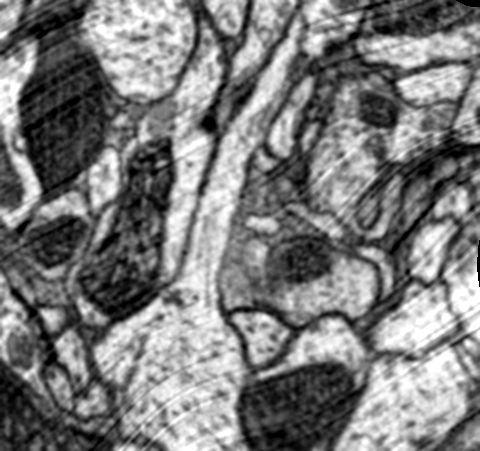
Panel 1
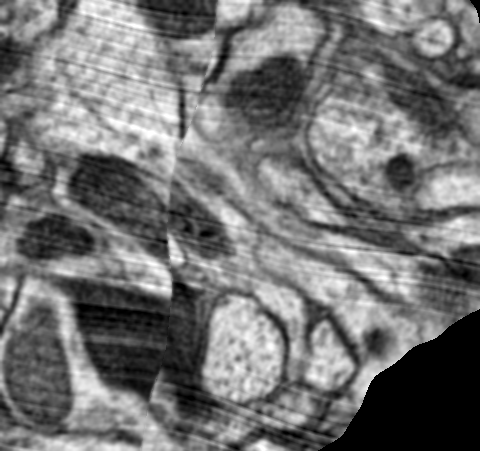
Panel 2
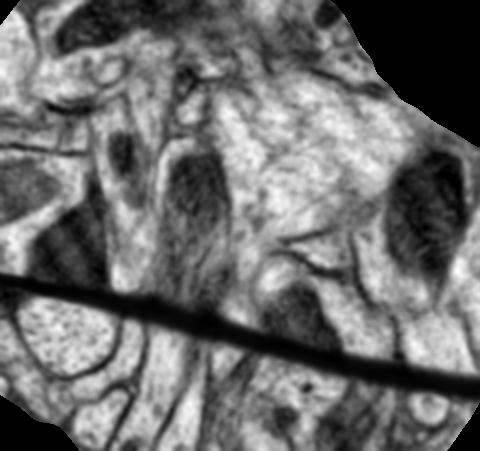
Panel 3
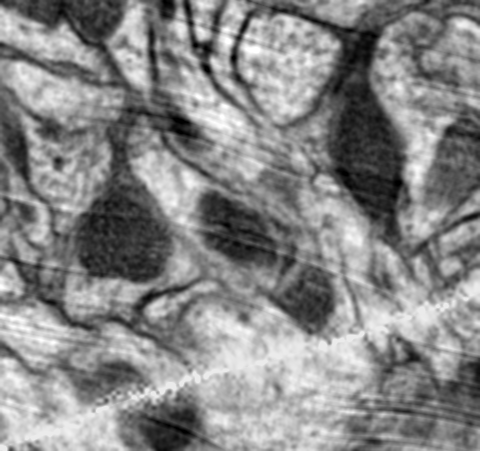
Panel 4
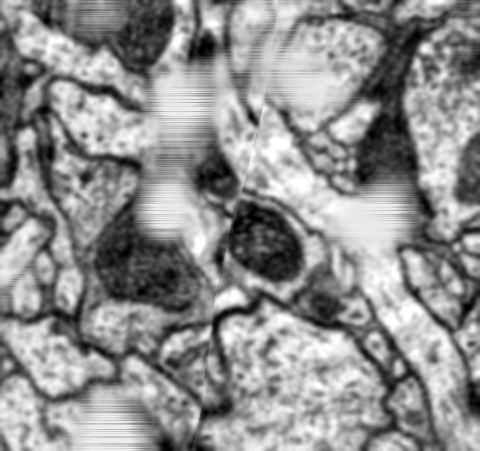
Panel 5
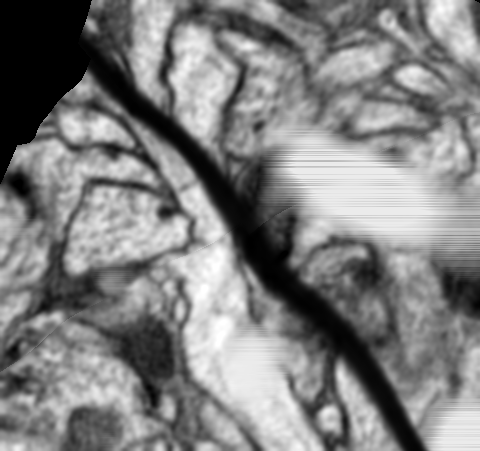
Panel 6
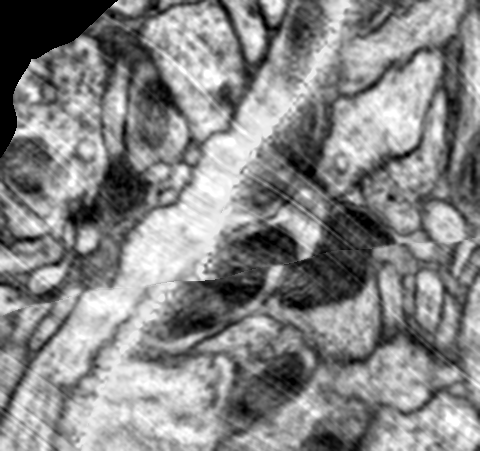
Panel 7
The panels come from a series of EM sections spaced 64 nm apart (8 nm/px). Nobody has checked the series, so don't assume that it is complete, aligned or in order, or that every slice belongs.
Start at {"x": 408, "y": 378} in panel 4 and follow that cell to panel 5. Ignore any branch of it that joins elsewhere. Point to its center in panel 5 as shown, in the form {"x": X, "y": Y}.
{"x": 407, "y": 403}

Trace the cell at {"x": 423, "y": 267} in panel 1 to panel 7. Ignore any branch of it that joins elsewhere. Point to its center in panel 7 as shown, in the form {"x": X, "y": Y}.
{"x": 429, "y": 291}

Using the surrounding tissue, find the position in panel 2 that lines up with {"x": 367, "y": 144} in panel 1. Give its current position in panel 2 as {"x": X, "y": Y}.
{"x": 374, "y": 149}

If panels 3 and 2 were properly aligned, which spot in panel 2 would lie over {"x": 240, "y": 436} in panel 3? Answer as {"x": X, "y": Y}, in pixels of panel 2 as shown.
{"x": 400, "y": 211}

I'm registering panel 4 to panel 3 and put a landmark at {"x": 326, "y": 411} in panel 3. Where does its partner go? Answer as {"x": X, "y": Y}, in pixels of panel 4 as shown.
{"x": 28, "y": 158}

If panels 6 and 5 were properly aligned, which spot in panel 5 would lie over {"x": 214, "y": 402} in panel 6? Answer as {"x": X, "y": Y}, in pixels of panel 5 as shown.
{"x": 405, "y": 261}

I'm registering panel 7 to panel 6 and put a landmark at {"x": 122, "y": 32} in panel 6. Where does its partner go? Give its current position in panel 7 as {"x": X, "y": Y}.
{"x": 410, "y": 1}

